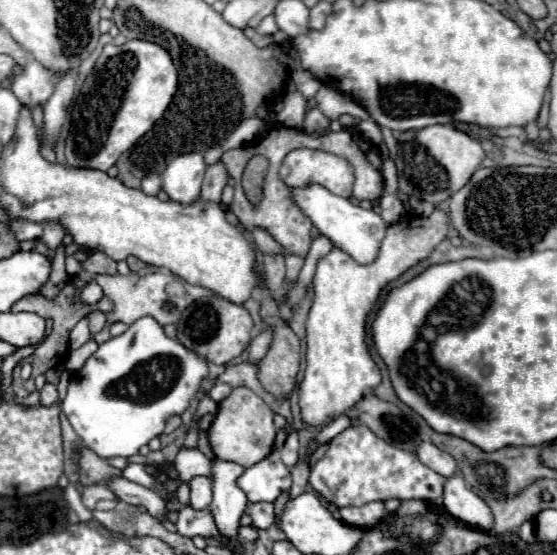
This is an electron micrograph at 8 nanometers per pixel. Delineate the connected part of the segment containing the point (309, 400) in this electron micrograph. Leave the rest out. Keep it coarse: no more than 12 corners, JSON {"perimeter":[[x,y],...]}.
{"perimeter":[[391,224],[377,260],[319,260],[299,384],[305,426],[347,416],[381,370],[365,342],[381,290],[447,236]]}

